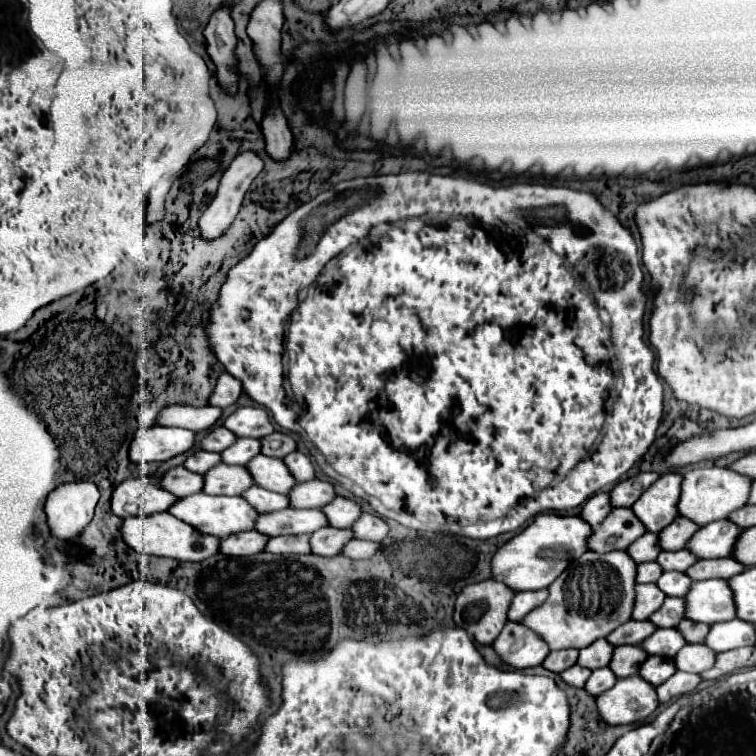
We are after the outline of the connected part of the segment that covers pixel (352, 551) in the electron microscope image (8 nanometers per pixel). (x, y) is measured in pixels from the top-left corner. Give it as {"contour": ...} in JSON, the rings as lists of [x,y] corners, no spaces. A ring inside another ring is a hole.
{"contour":[[[349,540],[343,548],[341,554],[349,556],[351,560],[357,560],[357,558],[371,558],[375,552],[379,550],[379,544],[375,542],[367,542],[367,540]]]}

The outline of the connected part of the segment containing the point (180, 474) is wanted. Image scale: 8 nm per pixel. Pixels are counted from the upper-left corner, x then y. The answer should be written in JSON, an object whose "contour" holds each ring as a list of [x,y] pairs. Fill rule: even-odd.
{"contour":[[[175,466],[161,476],[161,488],[175,494],[177,498],[201,492],[201,484],[203,484],[203,476],[189,472],[183,466]]]}

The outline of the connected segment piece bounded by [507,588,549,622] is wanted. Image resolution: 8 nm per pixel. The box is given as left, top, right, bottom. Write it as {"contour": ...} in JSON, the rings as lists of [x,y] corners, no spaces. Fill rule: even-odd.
{"contour":[[[543,588],[543,590],[537,590],[537,592],[517,592],[517,594],[513,596],[513,600],[511,600],[507,618],[509,618],[511,622],[519,622],[519,620],[521,620],[525,614],[529,614],[533,608],[541,606],[541,604],[545,602],[547,594],[549,594],[549,592],[547,592],[545,588]]]}

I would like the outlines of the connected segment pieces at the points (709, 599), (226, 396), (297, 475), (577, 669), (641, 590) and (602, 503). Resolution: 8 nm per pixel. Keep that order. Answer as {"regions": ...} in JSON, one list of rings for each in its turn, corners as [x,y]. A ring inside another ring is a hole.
{"regions":[[[[725,580],[693,582],[685,596],[685,618],[715,624],[735,618],[733,592]]],[[[223,372],[217,378],[217,386],[209,396],[209,404],[217,406],[217,408],[227,408],[239,398],[241,392],[243,392],[241,382],[237,378],[233,378],[229,372]]],[[[291,452],[283,458],[287,470],[291,472],[291,476],[295,478],[295,482],[307,482],[307,480],[313,480],[313,464],[311,460],[301,454],[301,452]]],[[[571,666],[571,668],[567,668],[565,672],[561,672],[559,676],[561,676],[561,680],[565,682],[565,684],[569,684],[569,686],[575,686],[575,688],[583,688],[583,684],[585,684],[585,680],[589,678],[589,674],[591,674],[591,670],[587,670],[587,668],[581,668],[581,666]]],[[[637,584],[635,588],[635,606],[633,620],[647,620],[657,608],[661,608],[665,594],[655,584]]],[[[599,492],[595,496],[591,496],[587,500],[587,504],[583,506],[583,512],[579,514],[591,528],[597,528],[601,524],[601,520],[611,512],[611,502],[609,502],[609,494],[607,492]]]]}

